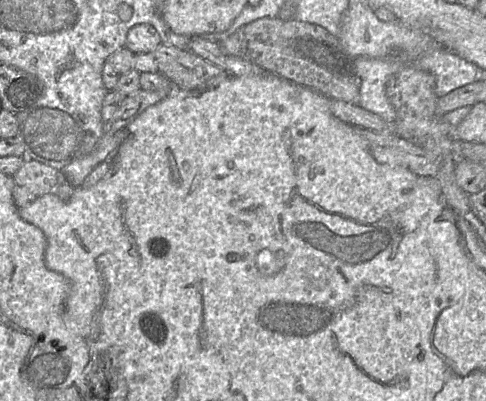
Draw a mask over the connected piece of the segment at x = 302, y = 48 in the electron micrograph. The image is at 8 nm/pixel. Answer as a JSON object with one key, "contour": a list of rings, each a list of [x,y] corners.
{"contour":[[[278,16],[262,17],[241,26],[218,46],[227,54],[316,90],[328,98],[359,105],[361,80],[355,72],[354,59],[346,53],[336,36],[319,25],[283,20]]]}

